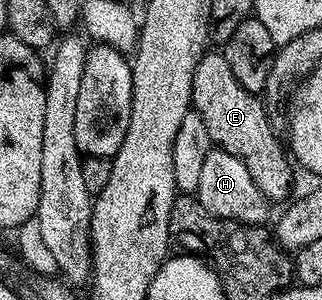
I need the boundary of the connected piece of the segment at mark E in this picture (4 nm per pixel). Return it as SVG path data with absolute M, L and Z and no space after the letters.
M205 52L198 63L198 71L194 71L192 109L202 115L202 123L206 123L206 131L210 131L213 146L242 159L242 163L246 163L246 171L250 171L250 179L254 179L258 191L262 191L269 202L287 202L288 192L292 189L294 165L286 152L285 142L276 138L268 122L269 110L265 102L257 94L246 91L246 87L234 79L234 71L230 71L230 63L226 63L223 52L212 52Z

